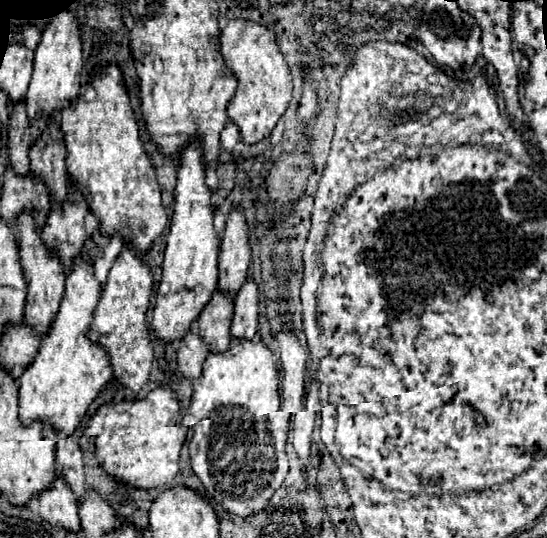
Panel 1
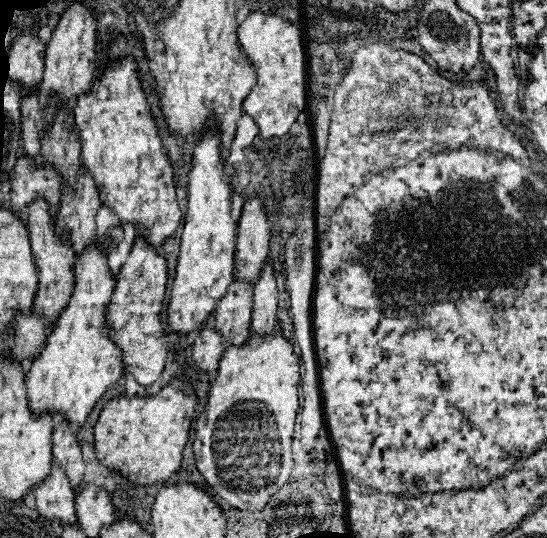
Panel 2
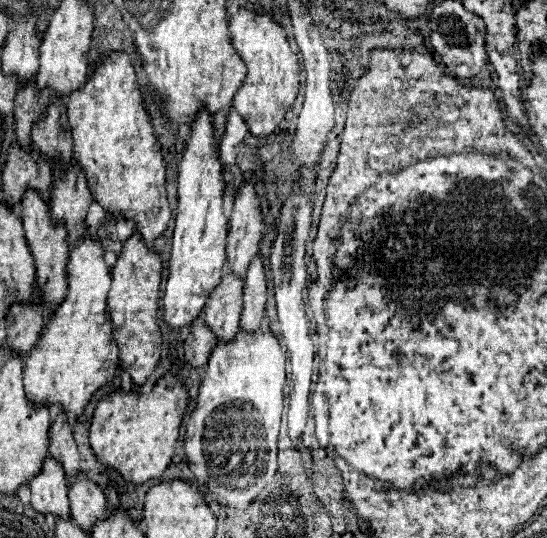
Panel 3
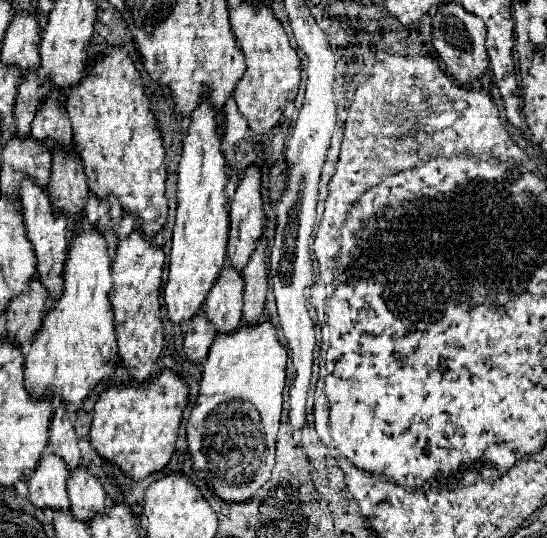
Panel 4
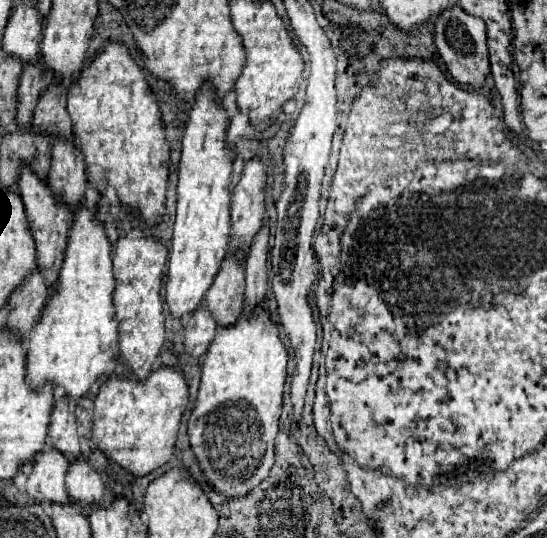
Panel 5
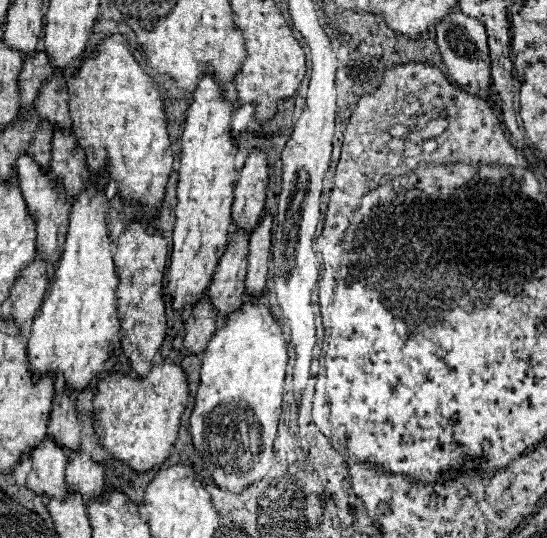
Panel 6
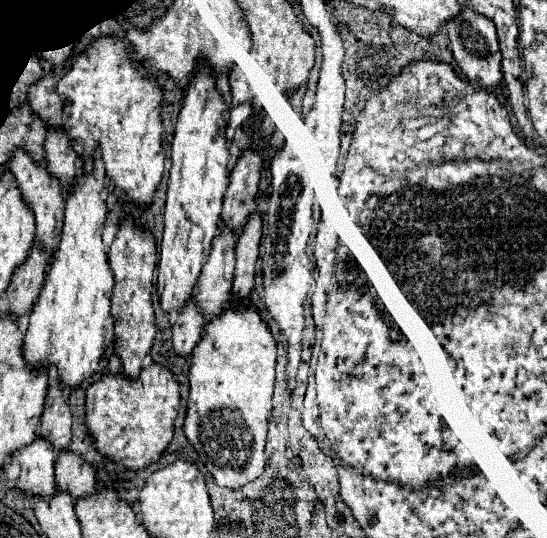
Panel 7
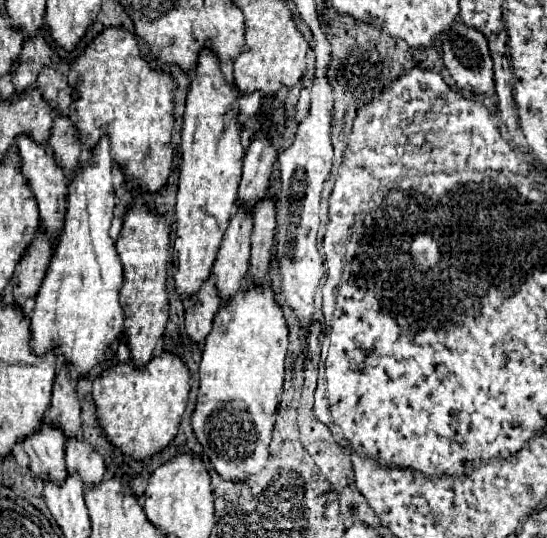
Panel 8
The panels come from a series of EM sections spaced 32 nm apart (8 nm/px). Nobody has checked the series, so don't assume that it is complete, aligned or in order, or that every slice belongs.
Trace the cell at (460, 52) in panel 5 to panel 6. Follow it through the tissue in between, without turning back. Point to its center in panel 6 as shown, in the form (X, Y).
(463, 41)

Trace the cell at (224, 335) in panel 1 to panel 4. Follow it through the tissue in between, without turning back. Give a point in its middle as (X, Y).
(223, 306)

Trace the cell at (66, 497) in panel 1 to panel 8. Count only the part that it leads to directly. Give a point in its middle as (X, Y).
(46, 450)

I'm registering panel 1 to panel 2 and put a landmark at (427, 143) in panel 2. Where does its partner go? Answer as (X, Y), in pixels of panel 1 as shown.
(428, 143)

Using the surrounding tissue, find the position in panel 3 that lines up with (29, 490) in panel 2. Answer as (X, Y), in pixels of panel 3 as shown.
(25, 490)

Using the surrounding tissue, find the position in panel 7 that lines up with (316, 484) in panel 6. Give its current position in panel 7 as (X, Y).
(305, 491)

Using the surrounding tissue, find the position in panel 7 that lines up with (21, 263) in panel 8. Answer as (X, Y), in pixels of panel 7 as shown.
(18, 265)

